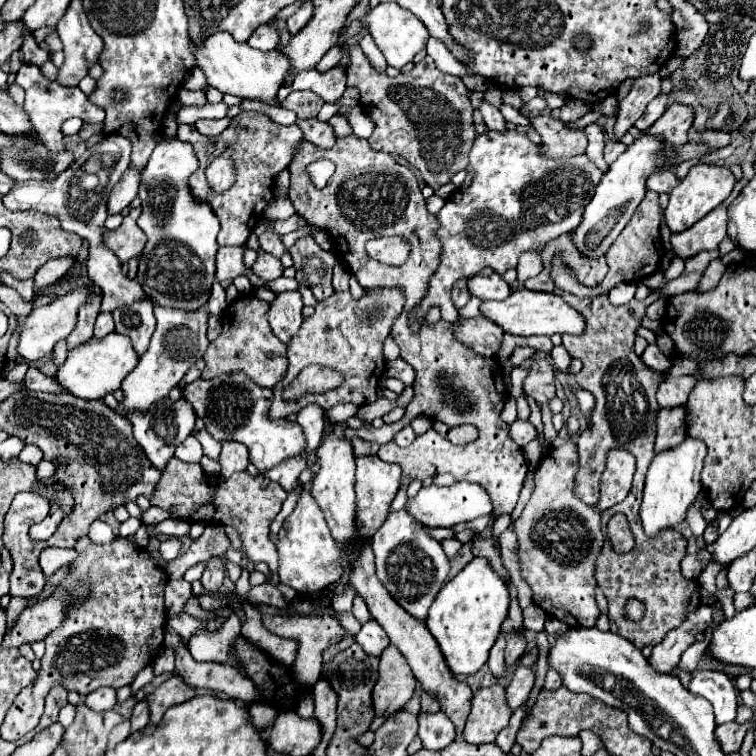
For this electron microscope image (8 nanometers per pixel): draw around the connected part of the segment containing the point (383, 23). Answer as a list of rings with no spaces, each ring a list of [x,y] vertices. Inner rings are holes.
[[[379,3],[375,9],[371,9],[367,13],[365,23],[369,25],[369,33],[373,35],[377,47],[385,55],[387,63],[397,69],[401,69],[405,63],[409,63],[421,49],[425,49],[425,45],[429,41],[429,33],[427,33],[427,27],[423,25],[423,21],[419,21],[413,13],[407,13],[407,9],[403,9],[401,5]]]

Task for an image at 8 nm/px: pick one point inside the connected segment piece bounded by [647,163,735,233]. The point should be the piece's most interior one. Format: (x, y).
(706, 186)

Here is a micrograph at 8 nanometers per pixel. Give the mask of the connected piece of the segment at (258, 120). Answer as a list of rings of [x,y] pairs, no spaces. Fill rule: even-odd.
[[[241,111],[237,117],[231,119],[231,125],[217,137],[205,137],[201,135],[193,125],[179,125],[177,137],[181,141],[187,141],[193,145],[195,155],[199,157],[199,169],[189,177],[189,189],[191,195],[203,203],[207,203],[219,217],[221,231],[219,231],[219,245],[245,245],[251,229],[257,225],[259,217],[263,215],[263,209],[273,197],[273,183],[275,177],[289,167],[293,161],[297,149],[303,143],[303,133],[297,125],[285,127],[285,139],[281,137],[283,125],[271,123],[265,113],[261,111]],[[213,141],[217,143],[217,151],[213,155],[205,153],[205,145]],[[233,145],[233,159],[235,159],[235,185],[223,193],[215,193],[205,179],[205,169],[211,163],[213,157],[217,157],[223,149]]]

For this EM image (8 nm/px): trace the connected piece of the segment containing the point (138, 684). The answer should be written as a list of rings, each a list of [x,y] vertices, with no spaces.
[[[147,665],[145,669],[141,669],[141,673],[135,677],[135,681],[131,683],[131,689],[133,689],[133,695],[145,685],[145,683],[151,683],[151,679],[155,677],[155,673],[153,673],[153,665]]]

